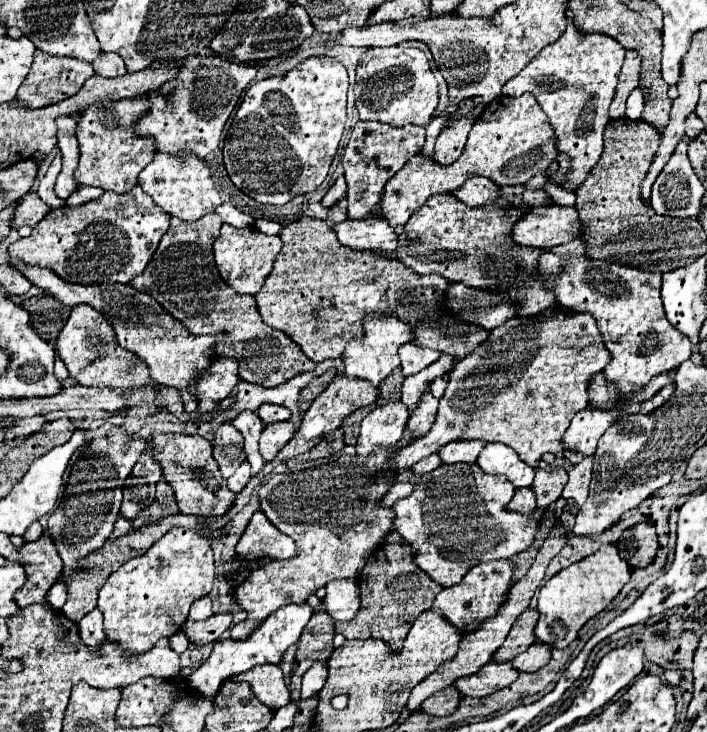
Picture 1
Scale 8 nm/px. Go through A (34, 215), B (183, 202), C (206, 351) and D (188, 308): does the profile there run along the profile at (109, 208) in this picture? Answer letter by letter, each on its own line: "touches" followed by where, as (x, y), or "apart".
A: touches (41, 218)
B: touches (153, 200)
C: touches (68, 281)
D: touches (154, 251)

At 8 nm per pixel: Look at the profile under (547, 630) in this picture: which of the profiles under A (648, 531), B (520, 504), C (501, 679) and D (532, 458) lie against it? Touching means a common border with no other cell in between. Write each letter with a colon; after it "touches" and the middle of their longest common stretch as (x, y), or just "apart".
A: touches (623, 557)
B: apart
C: apart
D: apart

